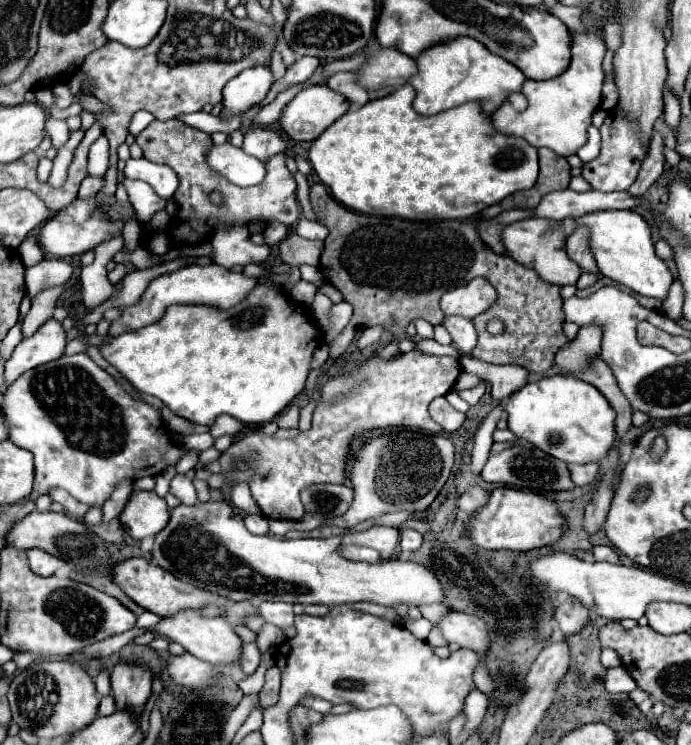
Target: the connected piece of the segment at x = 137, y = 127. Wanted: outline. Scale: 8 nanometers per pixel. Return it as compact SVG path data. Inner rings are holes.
M141 110L136 112L131 120L129 132L132 135L137 136L153 119L153 116L148 111Z

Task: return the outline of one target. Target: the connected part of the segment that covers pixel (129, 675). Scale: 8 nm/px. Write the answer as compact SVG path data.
M116 665L110 675L110 683L116 707L130 709L136 717L140 717L152 693L152 673L138 665Z

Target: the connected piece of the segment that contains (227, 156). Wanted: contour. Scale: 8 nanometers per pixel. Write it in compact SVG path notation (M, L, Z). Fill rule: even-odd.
M232 143L212 145L208 153L208 163L214 171L224 175L238 187L260 185L266 175L266 167L252 155L246 155L242 149L234 147Z

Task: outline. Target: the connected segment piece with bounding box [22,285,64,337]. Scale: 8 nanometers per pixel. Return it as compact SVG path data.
M64 285L52 287L52 289L42 291L42 293L32 301L32 309L30 309L30 313L24 317L24 321L22 321L22 333L24 333L24 337L30 337L32 333L36 333L38 327L44 325L44 323L52 317L54 307L56 307L56 301L60 299L62 291L64 291Z

